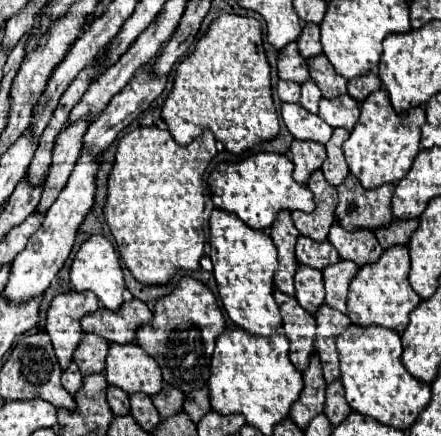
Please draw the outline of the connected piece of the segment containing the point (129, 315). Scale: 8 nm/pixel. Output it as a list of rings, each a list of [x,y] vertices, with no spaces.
[[[141,300],[125,302],[119,312],[111,310],[97,310],[93,314],[87,314],[81,320],[83,332],[93,332],[107,342],[113,344],[131,344],[135,342],[137,328],[149,324],[153,320],[151,310]]]

